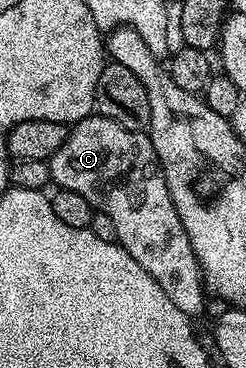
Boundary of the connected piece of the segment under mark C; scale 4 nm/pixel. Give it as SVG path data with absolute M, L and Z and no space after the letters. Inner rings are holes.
M97 114L85 116L83 120L79 120L67 131L64 146L60 146L60 150L56 150L56 154L50 157L50 179L58 188L64 190L76 190L76 194L84 194L84 198L88 198L88 202L94 208L95 212L103 212L108 214L108 218L112 218L112 226L116 226L116 241L121 244L124 250L128 250L128 254L132 254L132 258L136 258L136 262L140 262L140 266L144 266L144 270L148 270L148 274L152 274L152 278L156 278L160 290L164 290L164 294L172 302L175 313L181 314L186 318L195 318L202 312L202 307L206 304L207 289L204 287L202 279L202 269L198 266L198 259L192 250L192 242L188 242L188 234L184 230L184 222L180 222L180 214L176 214L176 206L172 202L172 194L168 194L168 186L164 182L164 174L160 162L156 158L156 150L152 146L149 135L146 132L133 132L124 126L120 126L120 122L112 122L112 118L104 118Z

